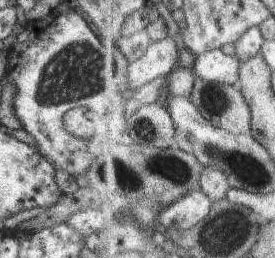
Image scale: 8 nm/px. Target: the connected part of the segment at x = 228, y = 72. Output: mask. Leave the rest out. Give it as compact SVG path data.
M222 49L212 50L196 59L196 73L207 80L240 85L243 60L240 56L230 56Z

